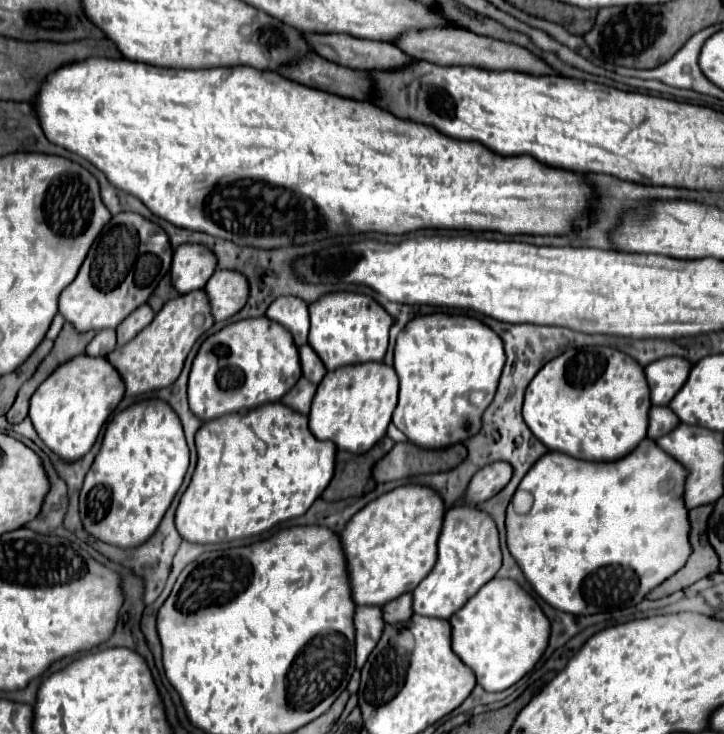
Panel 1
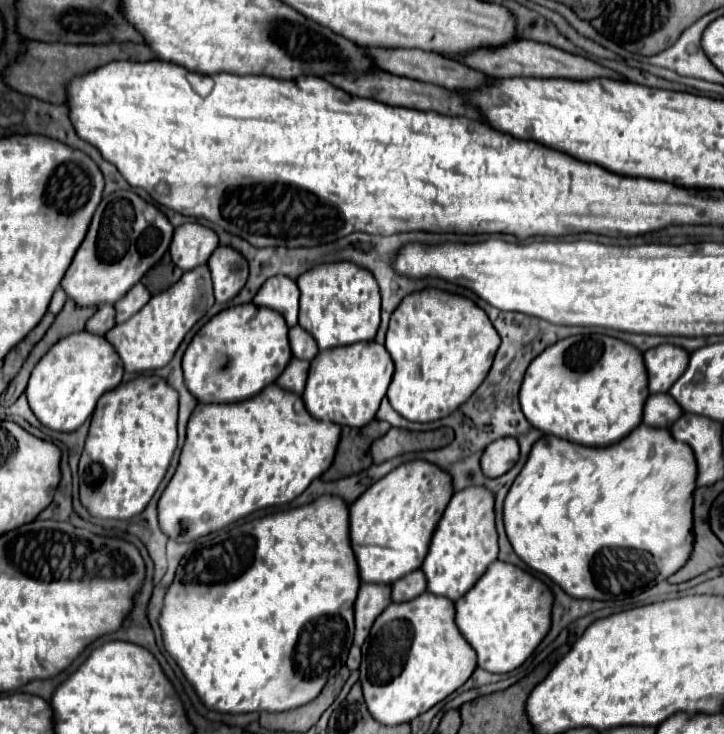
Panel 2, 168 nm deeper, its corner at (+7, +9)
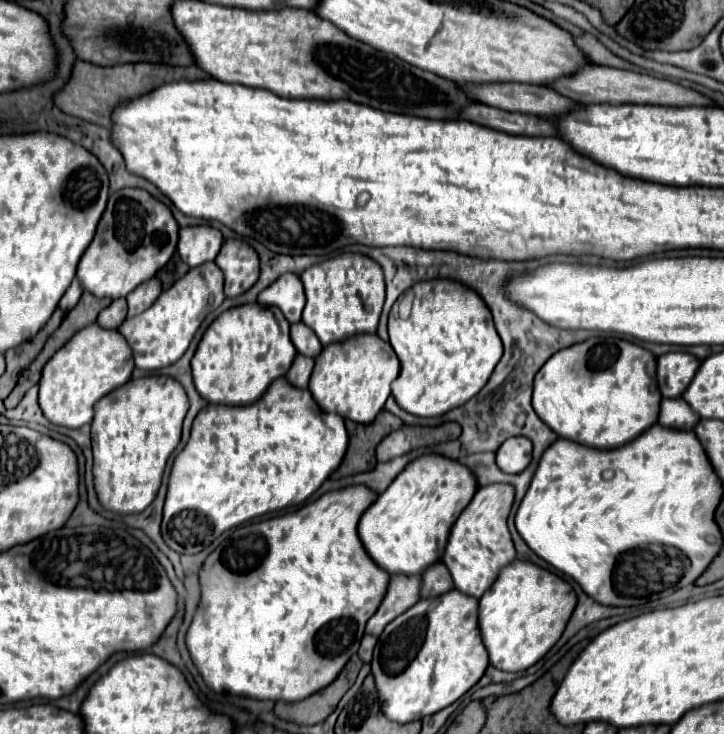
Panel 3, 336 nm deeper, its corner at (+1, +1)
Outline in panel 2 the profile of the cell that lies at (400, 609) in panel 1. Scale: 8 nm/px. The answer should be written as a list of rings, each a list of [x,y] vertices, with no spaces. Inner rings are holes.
[[[411,572],[407,578],[399,578],[399,582],[391,584],[391,602],[409,602],[425,592],[423,572]]]

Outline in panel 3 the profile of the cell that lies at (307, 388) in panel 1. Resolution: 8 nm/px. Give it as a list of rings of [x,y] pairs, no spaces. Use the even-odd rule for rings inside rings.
[[[297,354],[285,378],[297,388],[307,388],[309,378],[311,378],[311,370],[313,370],[313,358]]]

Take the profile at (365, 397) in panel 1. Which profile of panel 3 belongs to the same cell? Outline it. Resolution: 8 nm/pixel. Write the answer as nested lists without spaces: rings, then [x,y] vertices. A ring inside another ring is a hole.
[[[357,334],[353,338],[345,338],[345,342],[335,342],[333,346],[325,346],[321,350],[315,358],[309,390],[325,412],[335,412],[343,418],[367,424],[383,408],[391,394],[391,382],[397,374],[399,358],[391,344],[381,340],[377,334]]]

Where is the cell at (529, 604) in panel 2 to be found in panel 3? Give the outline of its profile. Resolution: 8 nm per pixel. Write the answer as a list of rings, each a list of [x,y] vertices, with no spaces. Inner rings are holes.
[[[515,560],[505,566],[479,600],[479,630],[491,664],[507,672],[519,672],[533,666],[561,638],[575,606],[575,590],[557,574],[525,560]]]

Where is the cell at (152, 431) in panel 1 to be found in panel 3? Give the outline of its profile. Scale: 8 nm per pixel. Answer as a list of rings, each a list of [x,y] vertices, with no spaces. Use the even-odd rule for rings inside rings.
[[[145,376],[129,380],[117,390],[109,392],[95,404],[95,416],[91,422],[91,442],[93,442],[93,476],[99,502],[119,514],[137,514],[145,510],[157,496],[161,486],[163,470],[167,458],[177,448],[181,440],[183,418],[189,410],[189,400],[183,386],[171,376]]]

